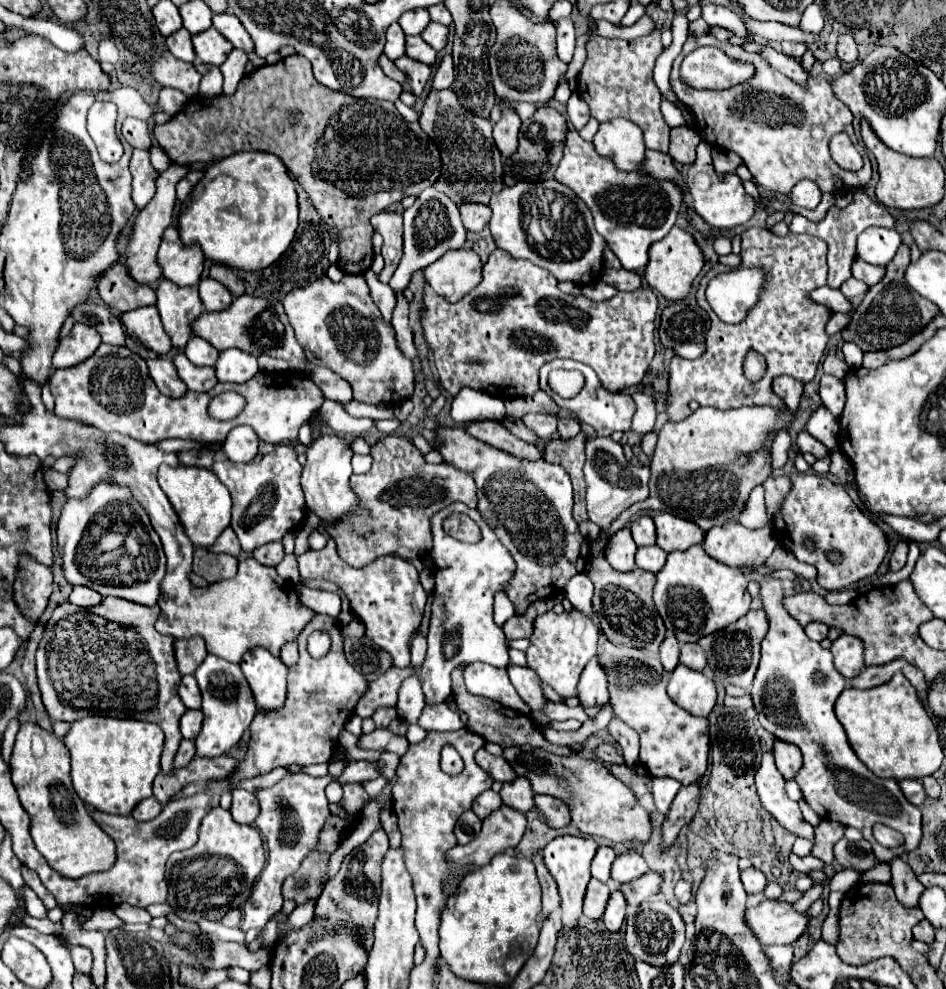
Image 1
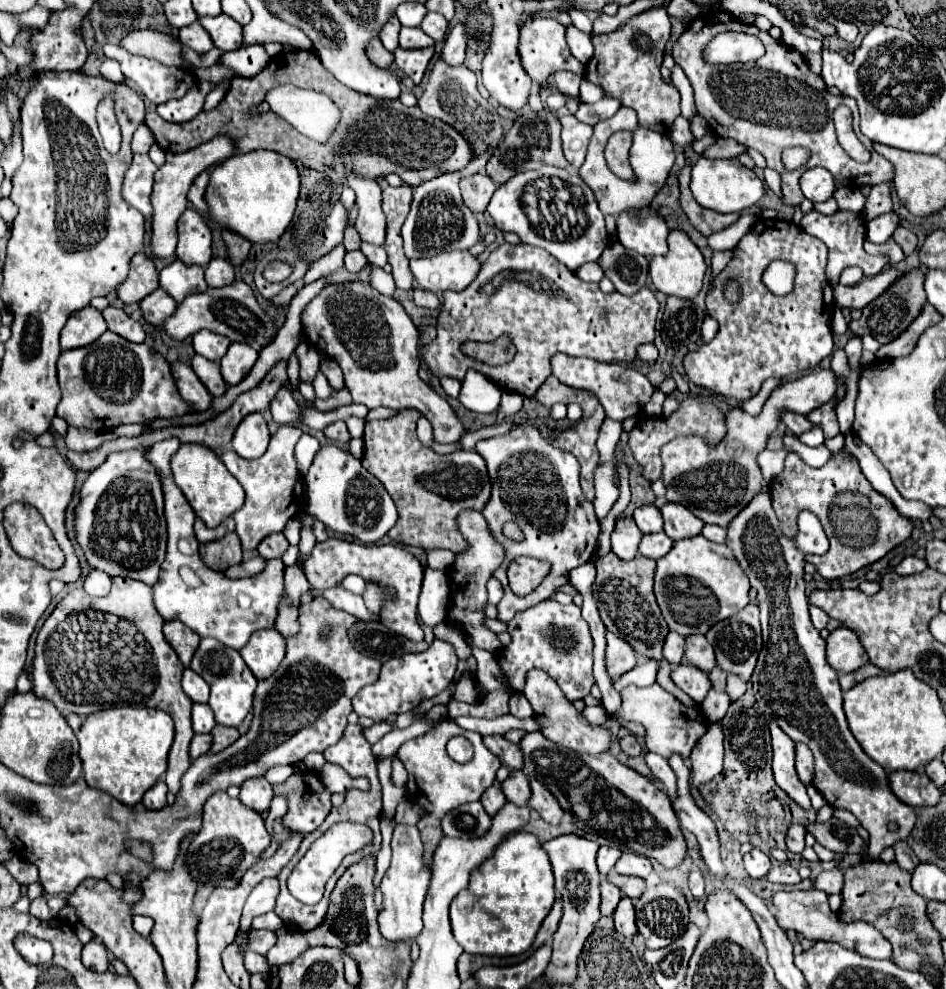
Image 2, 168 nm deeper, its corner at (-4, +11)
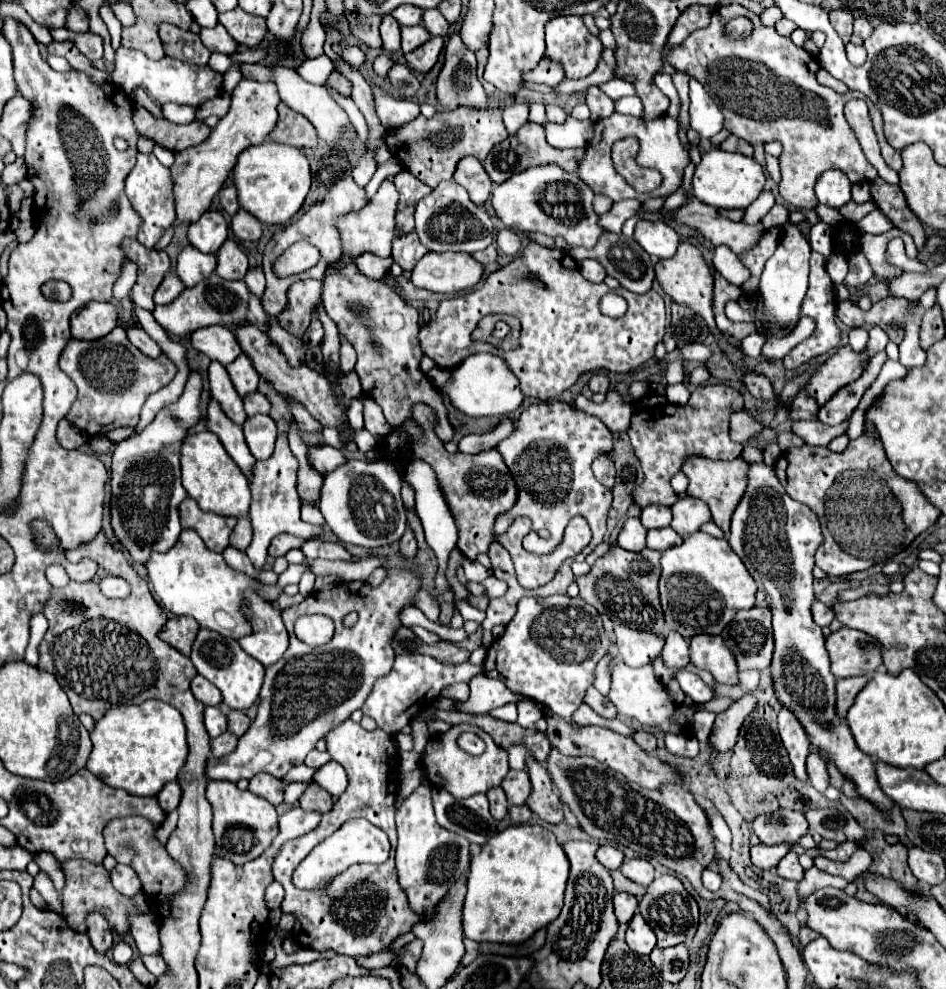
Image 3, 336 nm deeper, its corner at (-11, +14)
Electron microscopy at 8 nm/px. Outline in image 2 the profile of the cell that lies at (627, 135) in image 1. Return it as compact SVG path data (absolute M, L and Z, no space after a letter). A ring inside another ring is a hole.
M621 107L611 119L599 121L595 125L593 137L589 141L589 151L587 151L585 163L579 169L579 177L595 193L595 199L599 203L601 213L617 217L623 211L641 209L641 207L649 205L653 201L653 197L663 189L663 185L665 185L665 181L671 173L673 163L675 163L675 151L673 151L673 143L671 143L669 135L663 135L663 133L657 133L657 131L651 131L651 129L645 129L645 127L637 125L637 115L629 107ZM617 131L633 131L633 145L631 145L631 151L629 151L629 161L631 161L631 167L637 175L637 181L633 181L633 183L615 177L607 169L607 163L605 163L603 151L605 151L607 139Z

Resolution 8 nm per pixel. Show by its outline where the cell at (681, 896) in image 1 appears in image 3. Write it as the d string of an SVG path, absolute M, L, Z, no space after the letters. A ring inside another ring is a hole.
M704 870L702 872L702 882L704 882L704 888L708 888L708 890L712 890L712 892L716 892L718 888L720 888L720 884L722 884L722 878L720 878L720 874L718 872L714 872L714 870Z

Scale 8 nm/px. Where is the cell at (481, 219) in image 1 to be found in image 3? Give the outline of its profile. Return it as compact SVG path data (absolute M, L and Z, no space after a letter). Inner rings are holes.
M472 156L462 158L458 162L456 172L454 172L454 180L468 190L470 200L474 204L482 206L490 198L492 180L488 178L488 172L484 170L484 166L476 158L472 158Z

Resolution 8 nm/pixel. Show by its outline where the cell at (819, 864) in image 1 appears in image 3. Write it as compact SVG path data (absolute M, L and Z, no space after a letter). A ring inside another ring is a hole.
M782 810L778 816L758 816L752 830L762 844L796 844L808 832L808 822L802 812Z

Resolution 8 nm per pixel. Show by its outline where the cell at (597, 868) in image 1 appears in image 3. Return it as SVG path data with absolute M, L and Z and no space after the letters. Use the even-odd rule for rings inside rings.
M602 844L596 852L596 858L600 860L600 864L604 864L608 870L618 870L622 860L624 860L624 854L618 846L614 844Z

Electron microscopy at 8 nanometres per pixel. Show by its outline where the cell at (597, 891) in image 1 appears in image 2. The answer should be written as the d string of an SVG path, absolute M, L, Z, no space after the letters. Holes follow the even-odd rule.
M603 881L601 883L601 913L611 917L619 901L621 901L621 891L615 885L609 885L609 881Z

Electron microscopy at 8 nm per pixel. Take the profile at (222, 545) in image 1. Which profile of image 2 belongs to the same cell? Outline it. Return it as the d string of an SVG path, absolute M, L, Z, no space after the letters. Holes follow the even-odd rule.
M197 519L197 521L195 521L195 537L199 539L199 543L217 541L217 539L221 539L225 533L233 531L233 527L235 527L233 519L227 519L225 523L221 523L221 525L219 525L219 527L215 527L215 529L209 529L209 527L205 527L205 523L203 523L201 519Z

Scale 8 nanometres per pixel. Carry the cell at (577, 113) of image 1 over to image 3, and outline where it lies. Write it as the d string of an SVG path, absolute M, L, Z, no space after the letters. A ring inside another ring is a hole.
M608 80L604 84L598 84L598 88L610 96L612 100L618 100L622 96L632 96L634 94L634 86L632 84L626 84L624 80Z

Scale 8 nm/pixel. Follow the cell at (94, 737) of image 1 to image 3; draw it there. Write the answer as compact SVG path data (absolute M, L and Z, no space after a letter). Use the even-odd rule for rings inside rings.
M146 700L138 706L116 706L110 708L102 720L96 722L94 730L90 732L92 738L92 754L88 758L86 768L98 776L100 780L104 780L108 786L112 788L122 788L128 794L136 794L136 796L156 796L162 786L166 782L176 780L180 768L186 762L186 754L188 754L188 746L186 746L186 728L184 728L184 720L182 714L170 706L164 704L160 700Z

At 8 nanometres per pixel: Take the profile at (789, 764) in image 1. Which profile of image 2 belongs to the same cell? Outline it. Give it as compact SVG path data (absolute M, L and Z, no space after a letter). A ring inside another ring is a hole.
M797 743L797 773L799 773L799 779L805 783L805 785L811 785L813 781L813 753L809 753L809 749L801 743Z

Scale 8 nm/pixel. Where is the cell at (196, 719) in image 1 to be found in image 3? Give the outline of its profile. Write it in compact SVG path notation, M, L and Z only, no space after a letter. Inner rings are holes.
M206 706L206 710L204 710L204 724L206 724L206 730L208 730L210 738L216 738L222 732L226 732L224 710L220 706Z

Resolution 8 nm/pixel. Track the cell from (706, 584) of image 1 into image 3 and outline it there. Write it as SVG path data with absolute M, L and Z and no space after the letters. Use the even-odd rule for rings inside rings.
M698 530L680 546L662 552L660 564L660 600L666 628L680 632L684 638L696 634L720 634L738 610L754 606L756 582L726 540L712 538Z

